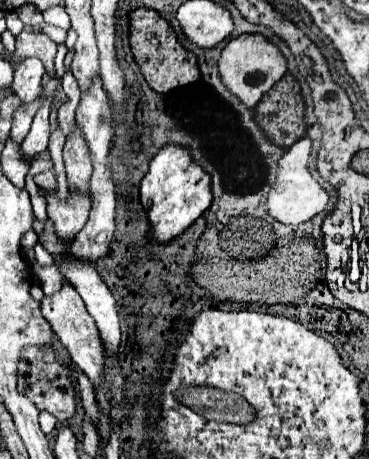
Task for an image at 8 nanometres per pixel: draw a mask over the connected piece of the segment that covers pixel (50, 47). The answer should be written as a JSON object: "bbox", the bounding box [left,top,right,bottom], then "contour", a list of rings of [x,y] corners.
{"bbox":[16,31,56,79],"contour":[[[22,31],[16,37],[16,57],[26,59],[26,57],[38,57],[44,67],[46,73],[50,75],[50,79],[56,77],[56,69],[54,69],[54,57],[56,57],[56,43],[44,35],[44,33],[28,33]]]}

